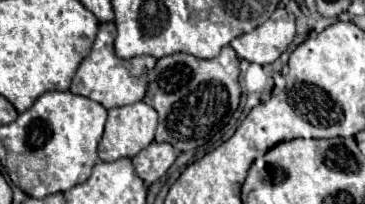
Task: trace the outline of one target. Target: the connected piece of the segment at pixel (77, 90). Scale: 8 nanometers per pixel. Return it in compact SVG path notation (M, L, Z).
M112 22L100 24L100 32L94 40L94 46L92 46L90 54L78 66L76 76L72 80L72 86L70 86L72 94L86 96L86 98L102 104L106 110L140 102L146 94L148 70L152 70L154 64L156 64L156 60L152 56L136 56L136 58L130 58L130 60L116 58L114 36L116 36L116 26Z

